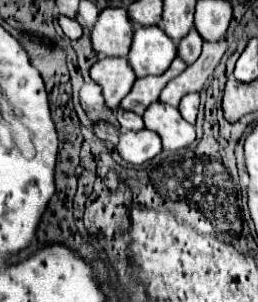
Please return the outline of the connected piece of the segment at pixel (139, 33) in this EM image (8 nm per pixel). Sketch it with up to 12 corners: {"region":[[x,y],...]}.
{"region":[[135,26],[127,56],[139,78],[161,74],[177,44],[159,26]]}

